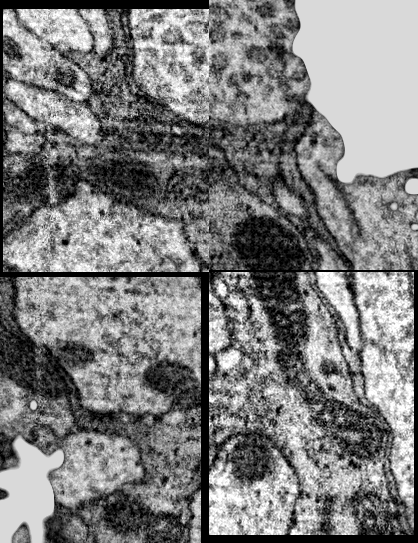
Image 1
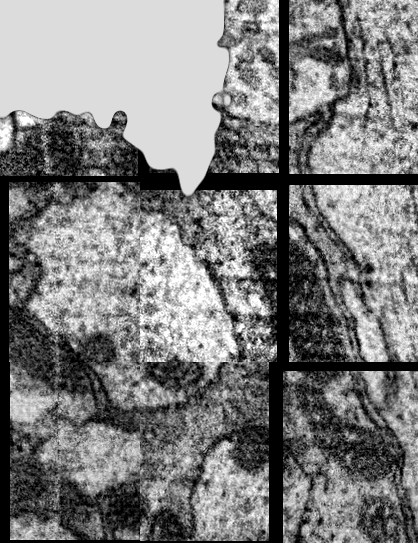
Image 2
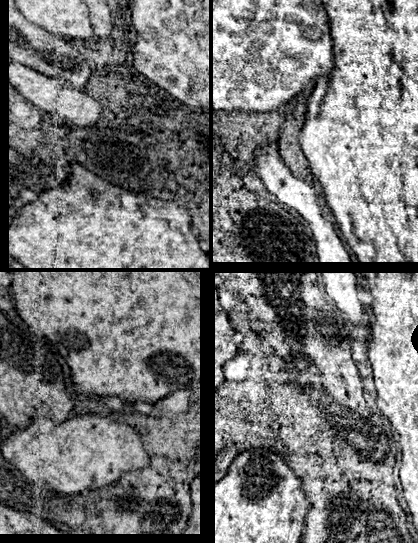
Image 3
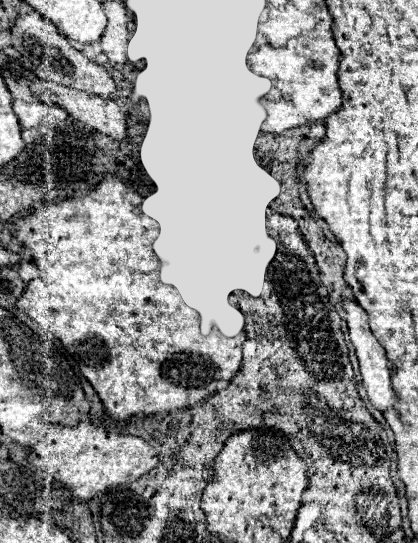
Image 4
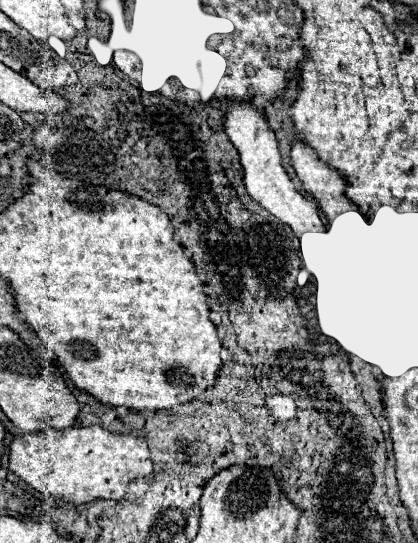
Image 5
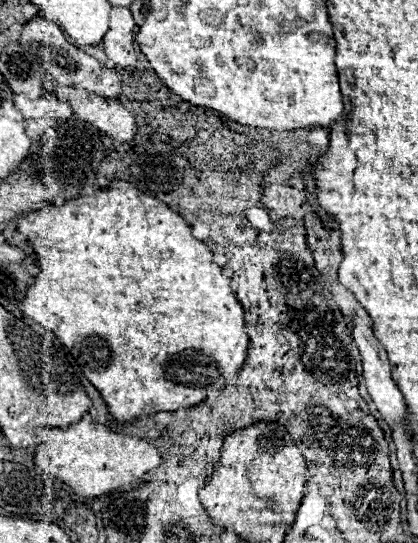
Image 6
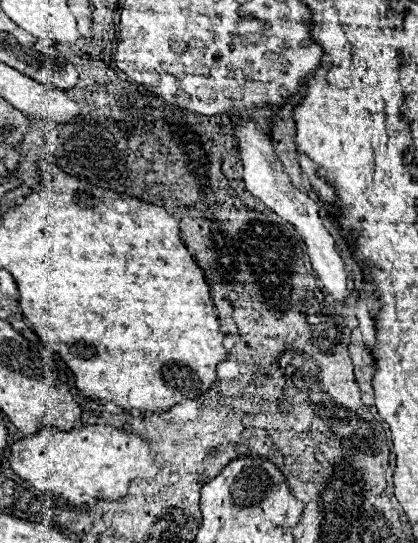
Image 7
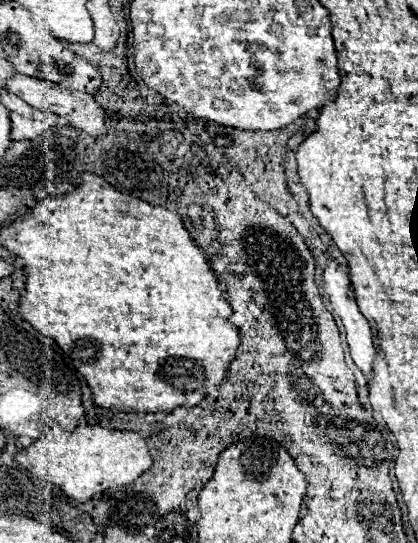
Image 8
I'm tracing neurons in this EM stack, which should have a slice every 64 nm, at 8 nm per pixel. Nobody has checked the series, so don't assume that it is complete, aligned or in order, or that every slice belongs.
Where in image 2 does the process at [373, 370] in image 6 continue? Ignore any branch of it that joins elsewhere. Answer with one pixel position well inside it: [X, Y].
[373, 348]

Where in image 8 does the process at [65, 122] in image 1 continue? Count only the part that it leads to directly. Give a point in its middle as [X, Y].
[82, 111]

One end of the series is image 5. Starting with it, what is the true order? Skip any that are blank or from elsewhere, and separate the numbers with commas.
5, 7, 3, 1, 8, 2, 4, 6

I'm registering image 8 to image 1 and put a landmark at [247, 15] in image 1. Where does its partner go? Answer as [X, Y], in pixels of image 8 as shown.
[247, 17]

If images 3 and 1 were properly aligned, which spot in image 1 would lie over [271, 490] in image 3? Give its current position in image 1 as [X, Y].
[260, 481]

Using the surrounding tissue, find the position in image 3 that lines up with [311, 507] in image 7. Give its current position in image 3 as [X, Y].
[317, 508]

